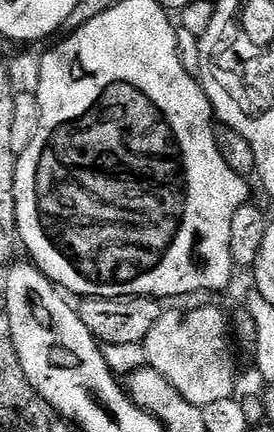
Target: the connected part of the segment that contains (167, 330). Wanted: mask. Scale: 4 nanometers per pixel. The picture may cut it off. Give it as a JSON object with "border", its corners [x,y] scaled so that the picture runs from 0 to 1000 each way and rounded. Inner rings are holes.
{"border":[[[719,708],[679,727],[606,715],[522,799],[540,845],[599,866],[697,935],[737,942],[854,919],[850,882],[865,866],[850,859],[850,819],[821,775],[821,727],[799,711]]]}

